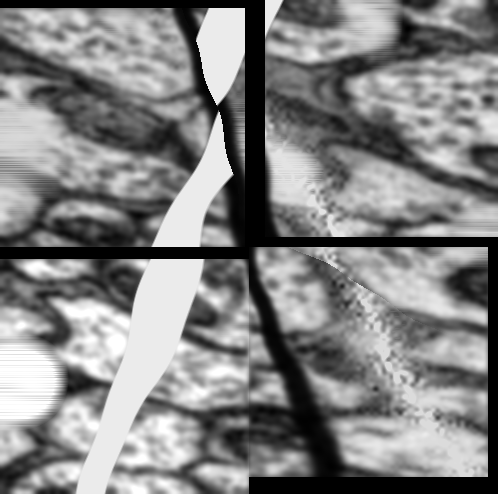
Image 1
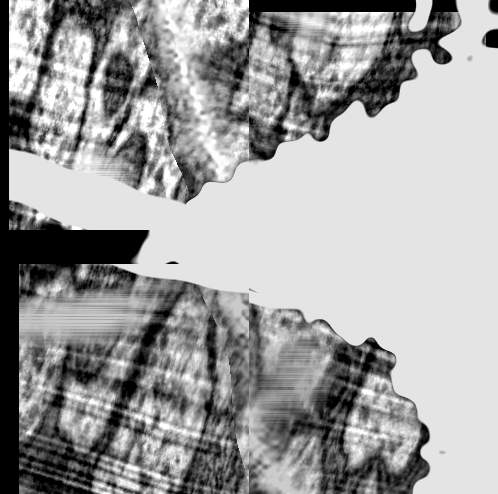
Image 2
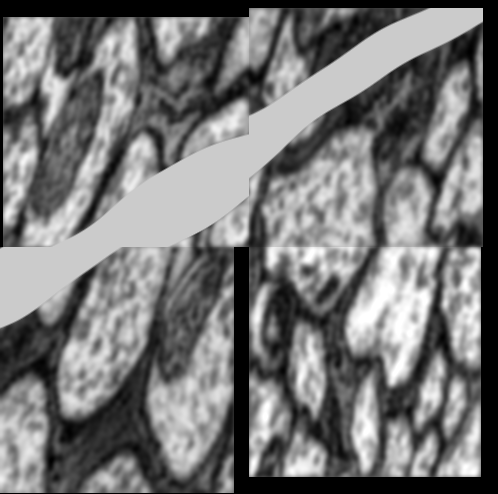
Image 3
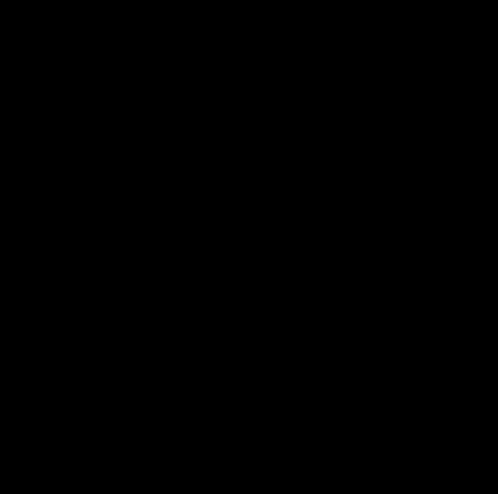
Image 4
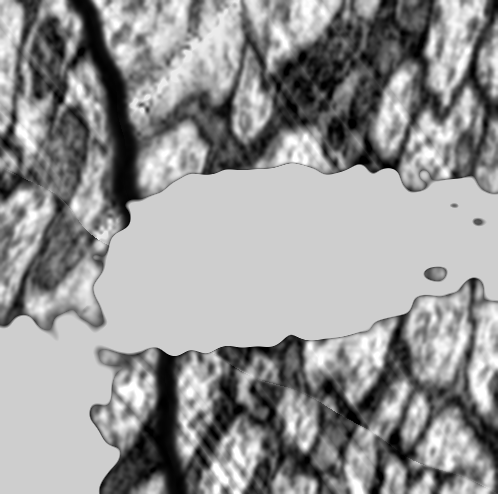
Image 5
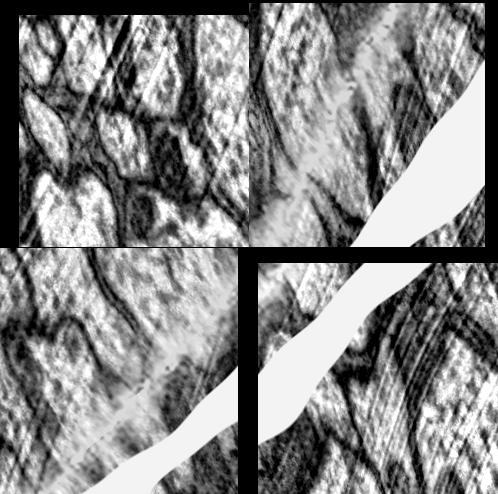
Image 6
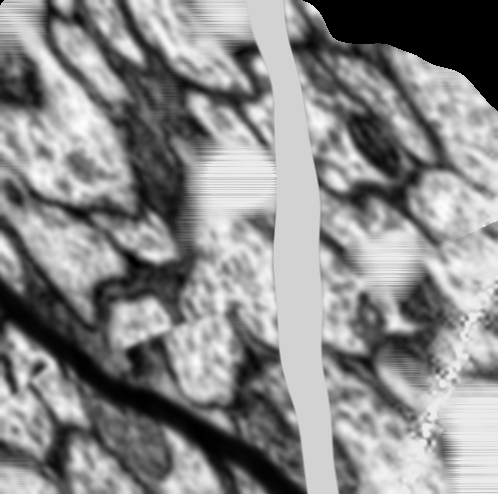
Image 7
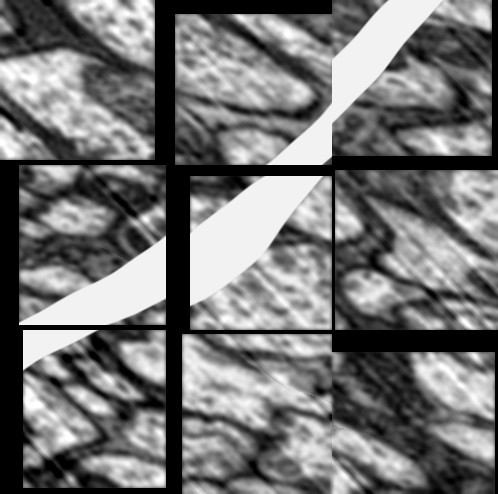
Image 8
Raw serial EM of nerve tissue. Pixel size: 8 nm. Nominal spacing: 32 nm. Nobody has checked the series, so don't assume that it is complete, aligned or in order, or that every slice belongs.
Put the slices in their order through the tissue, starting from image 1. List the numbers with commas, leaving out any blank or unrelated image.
1, 7, 2, 5, 6, 8, 3

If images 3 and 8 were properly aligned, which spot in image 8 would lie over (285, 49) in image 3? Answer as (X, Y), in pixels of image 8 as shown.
(400, 291)

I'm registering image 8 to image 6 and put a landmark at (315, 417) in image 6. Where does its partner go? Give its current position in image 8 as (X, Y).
(374, 313)

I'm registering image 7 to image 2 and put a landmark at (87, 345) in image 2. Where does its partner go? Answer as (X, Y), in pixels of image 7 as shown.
(139, 453)

